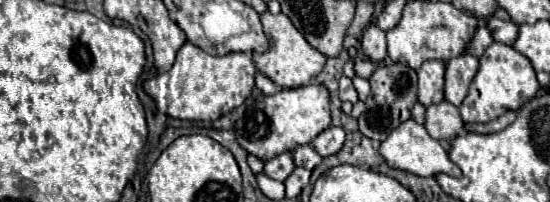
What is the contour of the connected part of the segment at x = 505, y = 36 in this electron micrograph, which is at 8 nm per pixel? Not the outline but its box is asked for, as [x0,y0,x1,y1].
[488,18,518,44]

